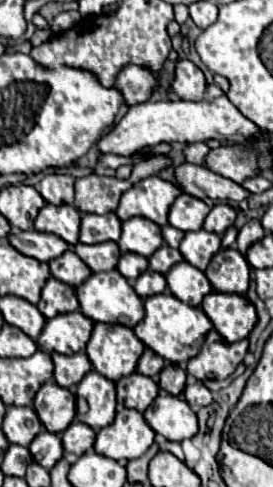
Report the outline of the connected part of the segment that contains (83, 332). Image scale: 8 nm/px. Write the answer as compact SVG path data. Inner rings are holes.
M81 312L57 314L55 318L45 322L45 328L37 338L37 344L47 352L75 354L85 348L91 330L93 330L93 320L89 320Z

